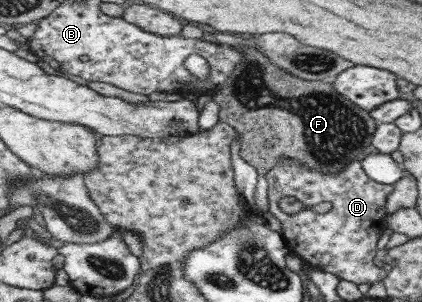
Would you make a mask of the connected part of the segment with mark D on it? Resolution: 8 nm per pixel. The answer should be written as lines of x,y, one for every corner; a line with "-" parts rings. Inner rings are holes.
281,158
263,176
267,180
268,212
279,221
279,232
288,253
298,257
306,266
332,273
356,286
359,283
371,285
384,279
386,272
377,260
385,236
384,218
387,215
384,205
392,185
369,179
358,160
350,161
334,174
325,174
-
283,197
294,197
305,208
295,214
285,214
277,206
-
323,202
331,203
327,212
321,214
309,210
312,205

